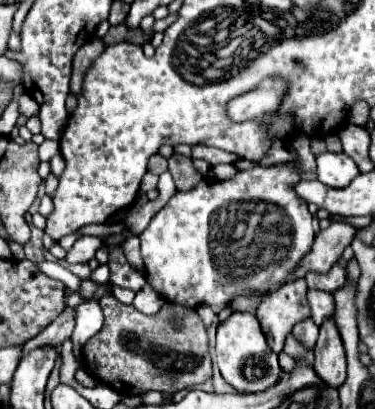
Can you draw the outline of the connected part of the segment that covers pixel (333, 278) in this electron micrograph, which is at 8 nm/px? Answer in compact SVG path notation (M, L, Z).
M336 262L328 272L318 274L318 272L308 272L306 274L308 288L316 290L326 290L326 292L336 292L346 284L346 266L342 262Z

